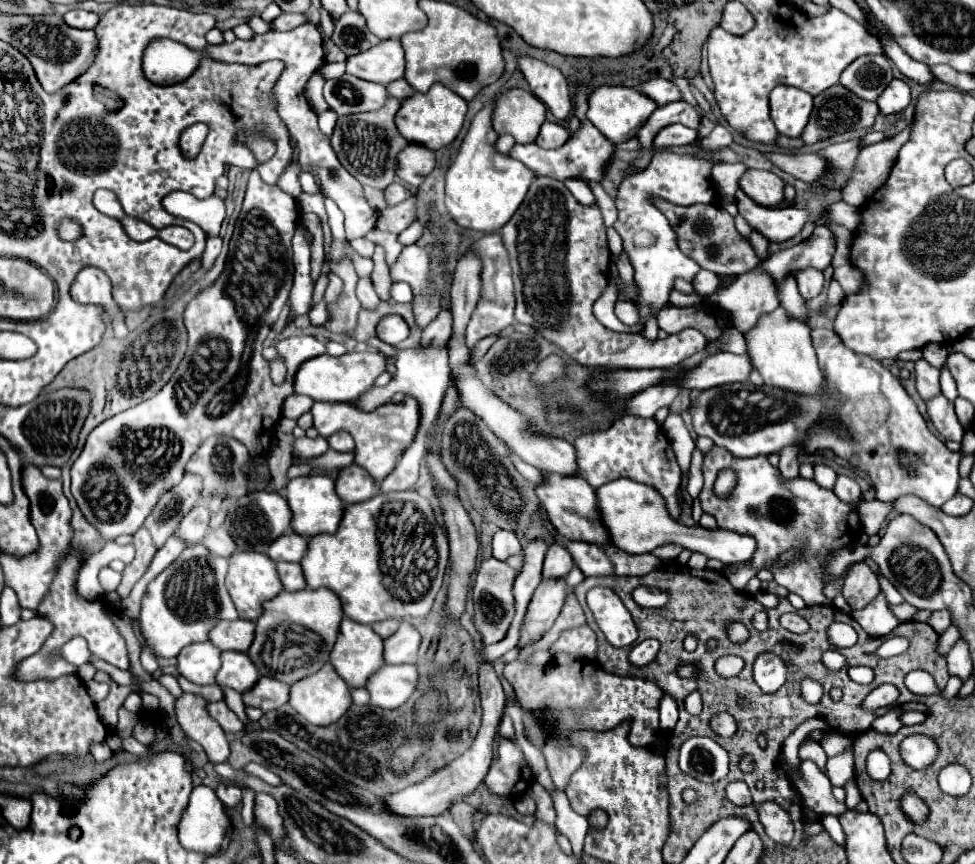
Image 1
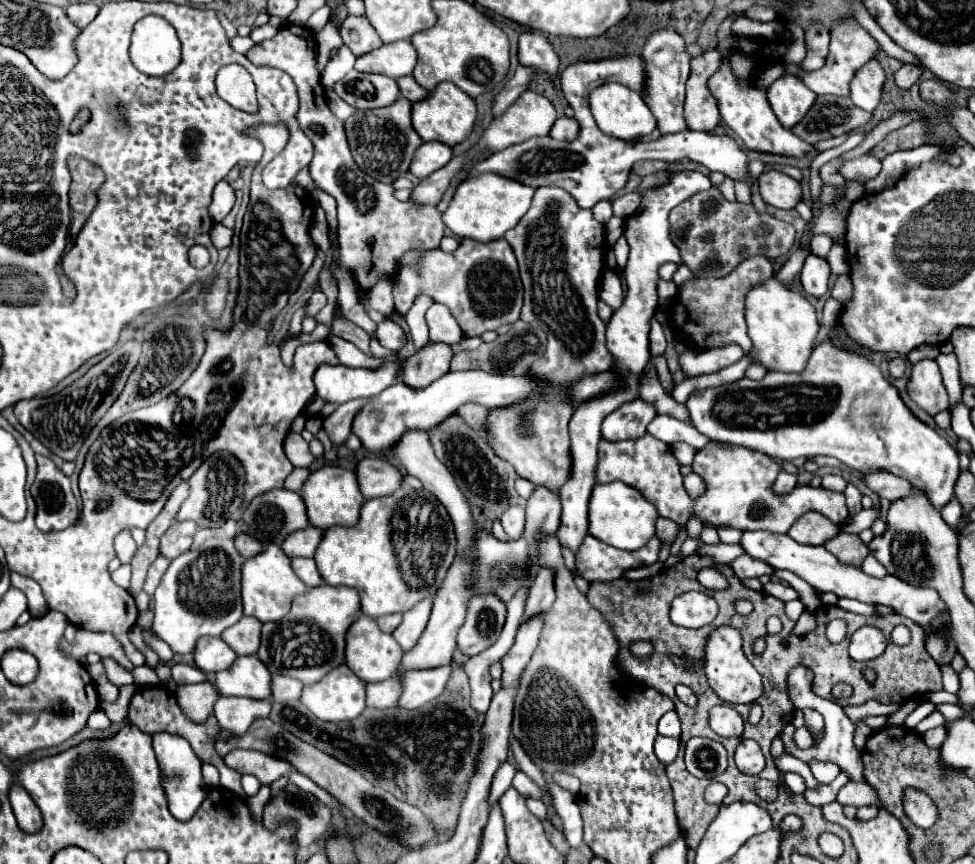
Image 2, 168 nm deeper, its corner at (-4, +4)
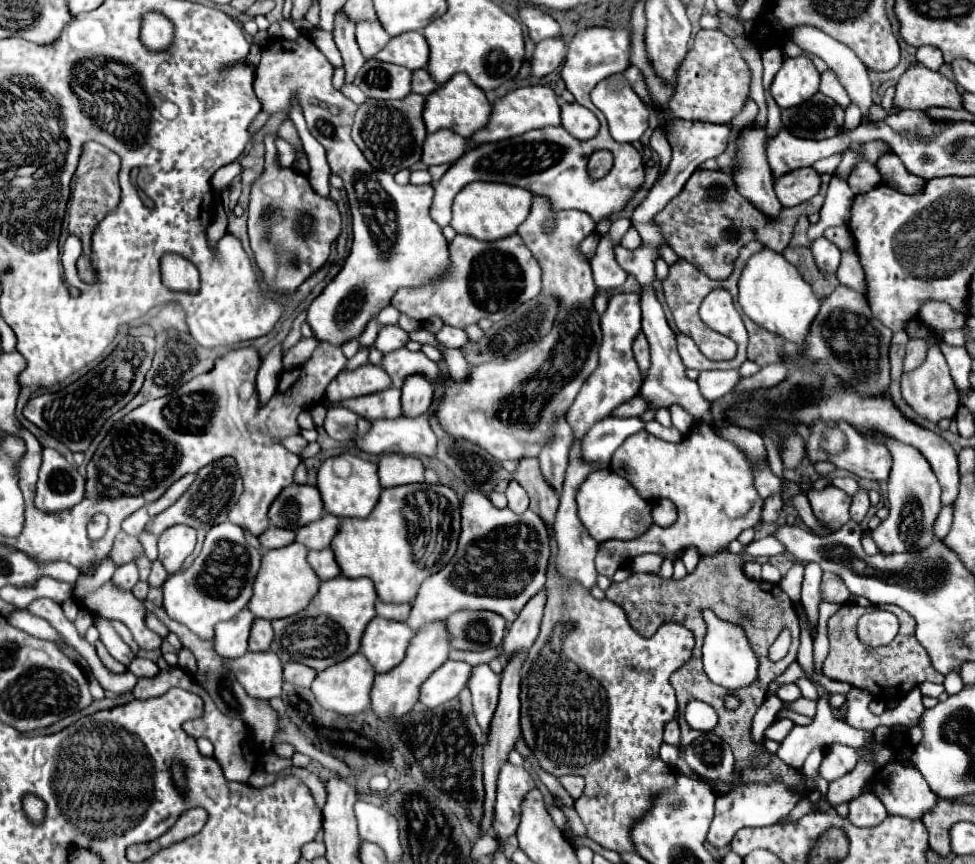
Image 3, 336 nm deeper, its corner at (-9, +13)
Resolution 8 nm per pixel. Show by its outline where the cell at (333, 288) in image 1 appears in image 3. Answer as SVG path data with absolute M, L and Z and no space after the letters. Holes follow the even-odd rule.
M302 337L290 351L284 353L284 369L294 369L294 367L300 367L310 355L312 351L318 347L318 341L316 337Z

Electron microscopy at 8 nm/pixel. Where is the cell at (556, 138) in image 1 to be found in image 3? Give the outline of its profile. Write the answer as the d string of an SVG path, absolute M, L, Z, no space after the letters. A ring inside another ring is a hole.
M562 103L562 127L578 139L590 139L598 133L596 115L580 103Z

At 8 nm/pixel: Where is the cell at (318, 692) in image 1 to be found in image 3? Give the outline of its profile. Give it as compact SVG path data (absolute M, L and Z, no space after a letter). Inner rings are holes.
M356 653L350 659L344 659L342 663L336 663L326 671L320 671L312 681L312 693L324 709L330 709L340 715L356 715L362 713L366 707L370 707L372 681L374 681L374 669L370 667L368 659L362 653Z

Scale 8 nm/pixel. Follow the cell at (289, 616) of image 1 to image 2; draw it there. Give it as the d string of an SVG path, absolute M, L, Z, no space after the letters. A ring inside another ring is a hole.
M321 584L293 600L291 612L279 622L263 624L259 660L271 674L283 674L303 684L319 682L327 672L345 662L345 634L361 610L359 592L347 586Z

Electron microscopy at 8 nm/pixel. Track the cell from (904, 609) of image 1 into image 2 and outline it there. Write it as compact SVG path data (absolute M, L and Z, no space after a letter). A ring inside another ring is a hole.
M839 532L835 538L827 540L823 546L829 552L833 552L841 562L849 562L849 564L857 564L857 566L861 566L861 562L869 554L867 544L863 544L857 534Z

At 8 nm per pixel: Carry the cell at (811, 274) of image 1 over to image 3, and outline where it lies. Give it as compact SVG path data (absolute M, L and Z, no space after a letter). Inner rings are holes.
M820 237L812 243L812 255L814 255L814 261L816 261L816 267L830 275L830 273L836 273L838 265L840 265L840 249L834 247L834 243L830 243L828 239Z

